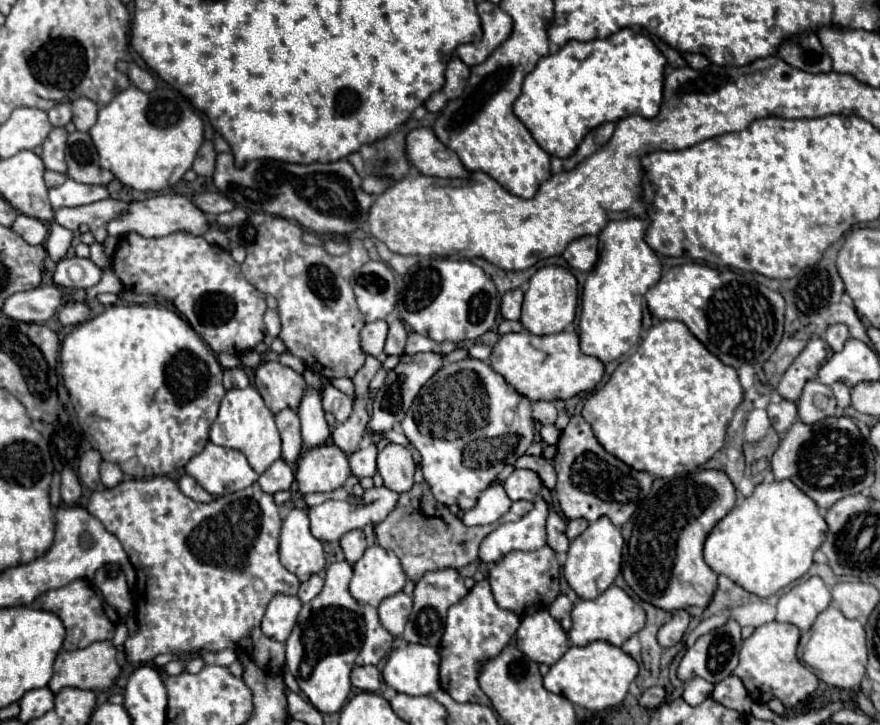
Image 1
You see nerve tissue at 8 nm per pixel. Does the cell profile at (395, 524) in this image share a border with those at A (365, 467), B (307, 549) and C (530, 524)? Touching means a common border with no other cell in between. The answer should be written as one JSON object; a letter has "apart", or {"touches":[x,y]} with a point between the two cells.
{"A":"apart","B":"apart","C":{"touches":[481,541]}}

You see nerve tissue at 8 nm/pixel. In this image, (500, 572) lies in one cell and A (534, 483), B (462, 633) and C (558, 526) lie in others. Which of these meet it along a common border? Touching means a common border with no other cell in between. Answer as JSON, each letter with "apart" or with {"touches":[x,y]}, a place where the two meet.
{"A":"apart","B":{"touches":[496,601]},"C":{"touches":[553,550]}}

